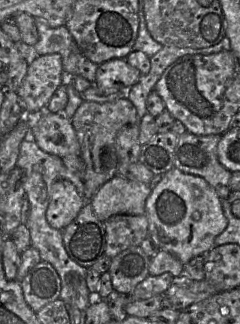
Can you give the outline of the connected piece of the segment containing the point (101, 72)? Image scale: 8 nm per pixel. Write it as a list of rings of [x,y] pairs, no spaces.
[[[116,58],[99,64],[94,85],[105,91],[126,92],[140,79],[141,73],[126,59]]]

